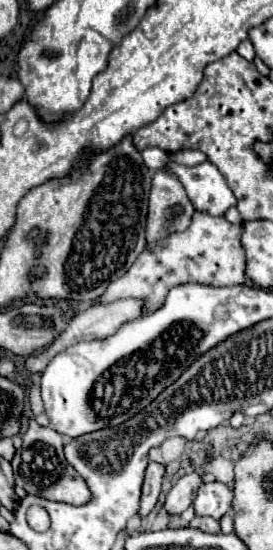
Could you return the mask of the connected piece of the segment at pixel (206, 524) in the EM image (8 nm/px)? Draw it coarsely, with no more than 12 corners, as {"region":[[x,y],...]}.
{"region":[[195,517],[191,527],[207,533],[219,533],[219,521]]}

